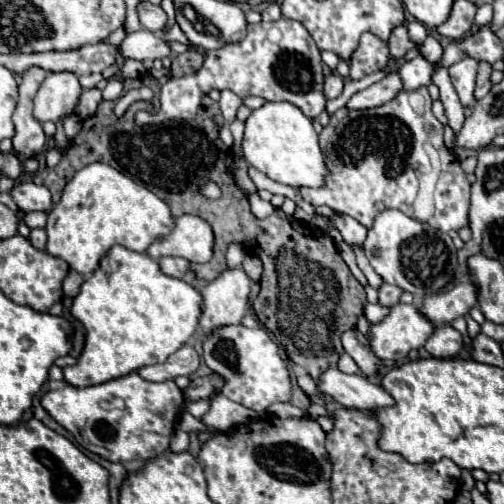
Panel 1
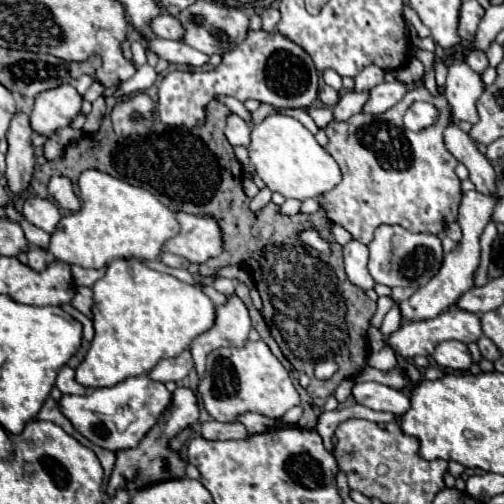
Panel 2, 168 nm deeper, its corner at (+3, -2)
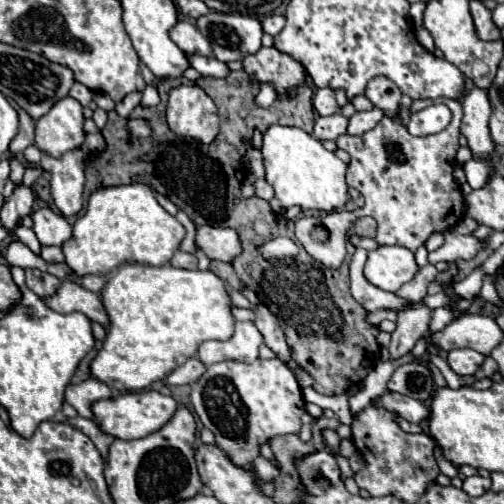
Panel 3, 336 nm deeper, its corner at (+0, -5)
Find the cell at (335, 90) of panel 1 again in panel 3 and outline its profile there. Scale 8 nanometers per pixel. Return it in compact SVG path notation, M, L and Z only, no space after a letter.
M325 87L325 89L319 89L313 97L313 107L319 115L333 115L337 113L337 101L335 101L335 93Z

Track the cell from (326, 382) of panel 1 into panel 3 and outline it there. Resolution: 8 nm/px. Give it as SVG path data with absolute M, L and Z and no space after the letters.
M393 391L381 395L379 401L375 403L375 407L383 407L385 411L397 413L399 417L403 417L403 419L407 419L411 423L421 423L429 413L429 409L421 401L415 401L415 399L407 397L407 395L393 393Z

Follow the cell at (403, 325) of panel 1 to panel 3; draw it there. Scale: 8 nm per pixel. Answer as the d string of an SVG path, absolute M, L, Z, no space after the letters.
M463 313L453 323L431 335L431 347L439 351L451 351L459 347L475 349L483 355L489 355L503 339L499 325L481 313Z

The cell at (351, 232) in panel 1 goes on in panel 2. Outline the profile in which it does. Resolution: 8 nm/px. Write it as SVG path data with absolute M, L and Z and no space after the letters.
M358 240L348 242L344 246L346 274L348 274L348 280L362 290L374 288L374 280L366 268L366 264L368 264L368 248L364 244L360 244Z

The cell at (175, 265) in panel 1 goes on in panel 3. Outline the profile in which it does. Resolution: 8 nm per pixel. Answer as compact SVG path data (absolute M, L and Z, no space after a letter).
M177 251L169 263L181 269L197 269L197 257L191 253L183 253L183 251Z

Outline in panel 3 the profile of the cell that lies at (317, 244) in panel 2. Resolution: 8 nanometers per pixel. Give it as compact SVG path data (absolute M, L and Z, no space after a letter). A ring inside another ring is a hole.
M419 99L413 101L409 109L421 109L421 103L427 101L429 105L435 101L445 103L453 119L447 129L443 129L437 135L429 137L413 137L401 123L401 117L383 117L371 131L363 135L351 135L343 133L337 137L337 147L347 151L351 161L347 169L347 185L357 189L365 197L365 205L357 211L333 211L321 217L313 215L303 215L295 221L295 237L299 243L305 247L305 251L323 263L329 269L337 269L347 251L345 251L345 241L347 241L347 231L349 225L363 215L369 215L377 221L377 237L375 241L379 245L403 245L411 251L417 251L429 235L433 233L443 233L451 227L455 227L465 213L465 201L459 191L459 185L453 177L453 167L455 167L455 155L459 149L459 125L461 125L461 103L457 99ZM321 225L329 231L327 241L315 241L311 237L313 229Z

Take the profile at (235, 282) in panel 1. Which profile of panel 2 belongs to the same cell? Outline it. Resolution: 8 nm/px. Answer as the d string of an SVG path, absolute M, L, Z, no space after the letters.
M230 296L228 304L218 306L216 324L208 332L200 334L190 346L198 376L204 376L206 358L212 350L224 348L224 346L244 346L248 340L250 328L252 328L250 316L240 298Z

